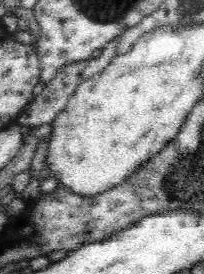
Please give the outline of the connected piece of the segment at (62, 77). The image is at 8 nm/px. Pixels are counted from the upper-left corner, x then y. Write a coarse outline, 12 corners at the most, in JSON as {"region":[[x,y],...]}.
{"region":[[120,36],[92,59],[61,67],[21,113],[23,129],[50,124],[80,83],[116,56]]}

